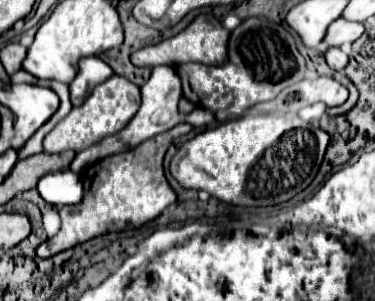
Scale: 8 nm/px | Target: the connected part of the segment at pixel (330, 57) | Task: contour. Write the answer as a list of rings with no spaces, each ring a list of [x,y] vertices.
[[[327,48],[325,52],[325,62],[333,68],[333,70],[343,70],[347,64],[347,52],[341,48]]]

